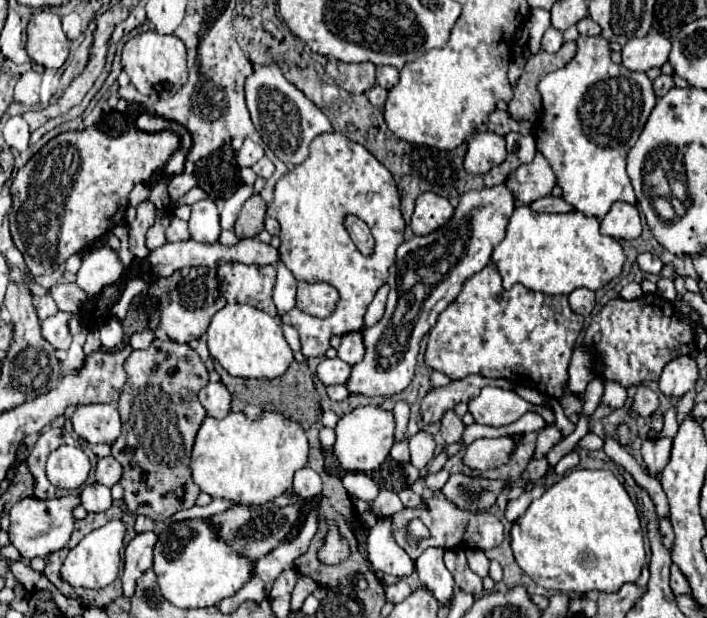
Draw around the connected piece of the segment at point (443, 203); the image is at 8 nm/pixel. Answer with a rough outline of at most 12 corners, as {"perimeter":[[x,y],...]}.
{"perimeter":[[417,198],[411,228],[431,234],[453,216],[447,198]]}

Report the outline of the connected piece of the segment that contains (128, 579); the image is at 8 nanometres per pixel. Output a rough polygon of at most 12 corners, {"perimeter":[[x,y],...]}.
{"perimeter":[[157,532],[137,534],[125,550],[123,594],[153,566]]}

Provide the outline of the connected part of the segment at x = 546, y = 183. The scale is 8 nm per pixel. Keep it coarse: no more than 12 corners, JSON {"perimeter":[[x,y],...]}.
{"perimeter":[[537,152],[505,184],[517,202],[549,196],[557,184],[549,162]]}

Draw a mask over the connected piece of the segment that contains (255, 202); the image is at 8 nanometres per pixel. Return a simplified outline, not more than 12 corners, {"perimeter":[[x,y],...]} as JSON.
{"perimeter":[[255,192],[235,222],[239,238],[263,230],[267,202]]}

